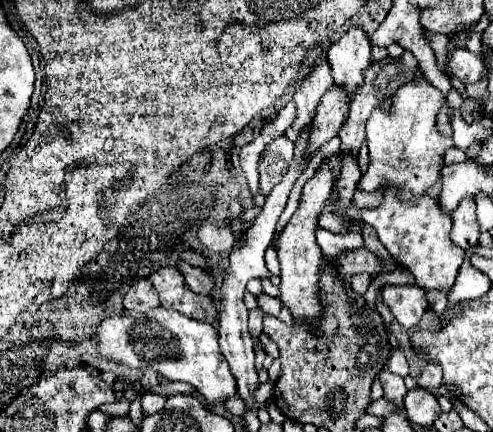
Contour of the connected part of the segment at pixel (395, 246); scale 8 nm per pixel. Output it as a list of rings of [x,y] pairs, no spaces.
[[[337,152],[327,160],[327,166],[333,174],[333,190],[331,190],[331,200],[335,206],[333,214],[341,220],[361,220],[361,222],[373,226],[381,244],[389,250],[389,254],[403,268],[407,268],[415,276],[419,288],[449,290],[465,260],[465,252],[459,246],[455,246],[449,238],[451,226],[453,226],[451,214],[445,214],[445,210],[441,210],[441,206],[437,206],[437,196],[431,196],[429,192],[425,192],[413,200],[401,200],[397,186],[387,186],[383,190],[381,204],[375,208],[357,208],[355,202],[341,208],[341,202],[337,196],[337,182],[341,176],[343,160],[347,156],[349,154],[345,154],[345,152]]]

